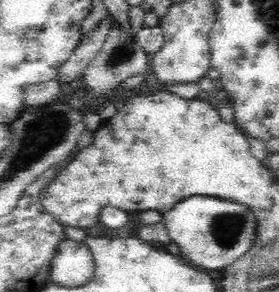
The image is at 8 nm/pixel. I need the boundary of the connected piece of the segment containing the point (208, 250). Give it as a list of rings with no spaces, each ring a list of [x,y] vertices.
[[[191,196],[177,208],[162,215],[173,242],[179,244],[189,264],[209,270],[224,270],[238,258],[247,254],[259,232],[259,221],[251,207],[225,198],[203,198]]]

